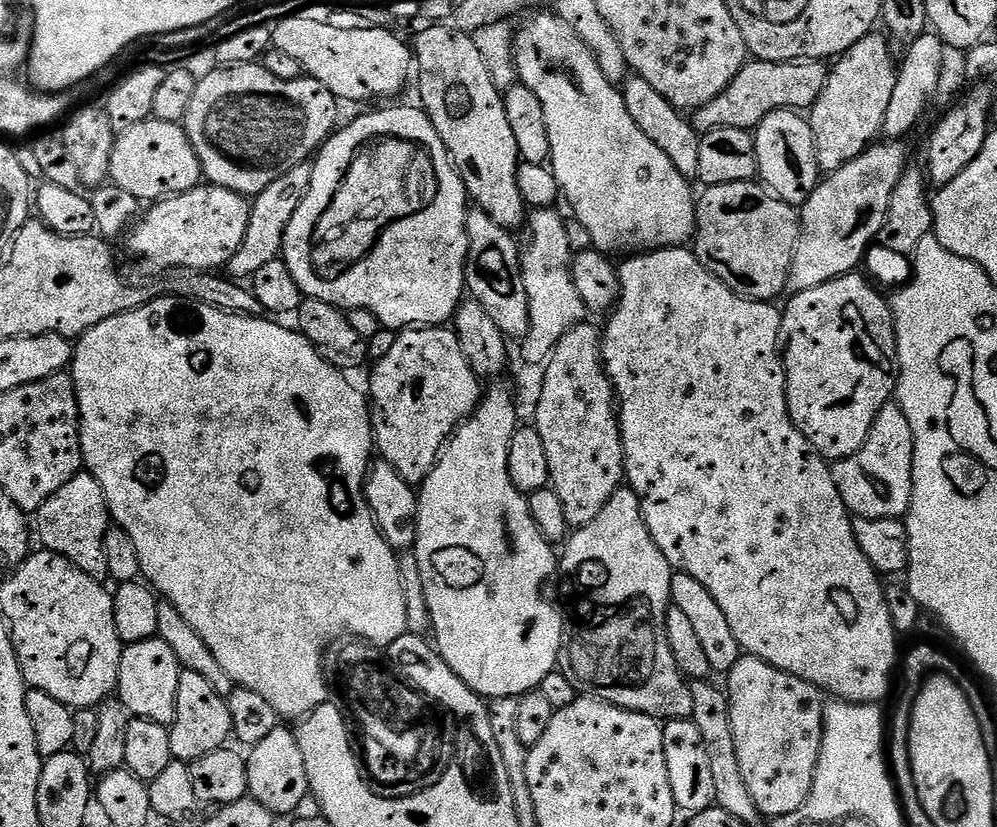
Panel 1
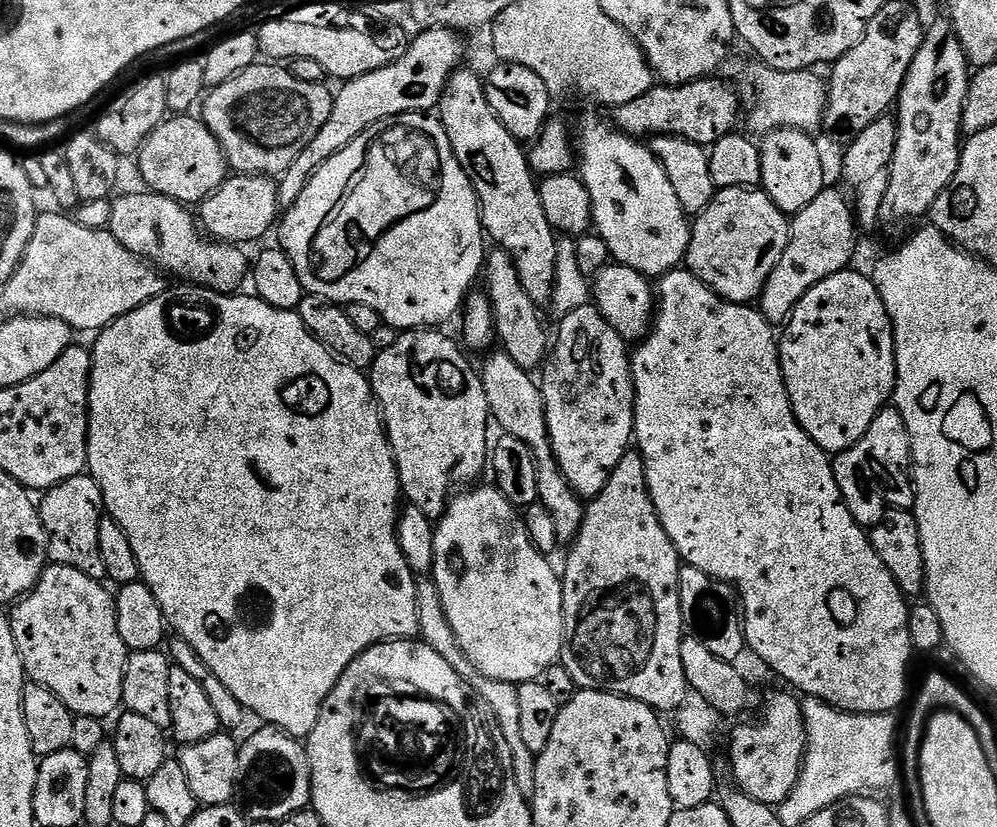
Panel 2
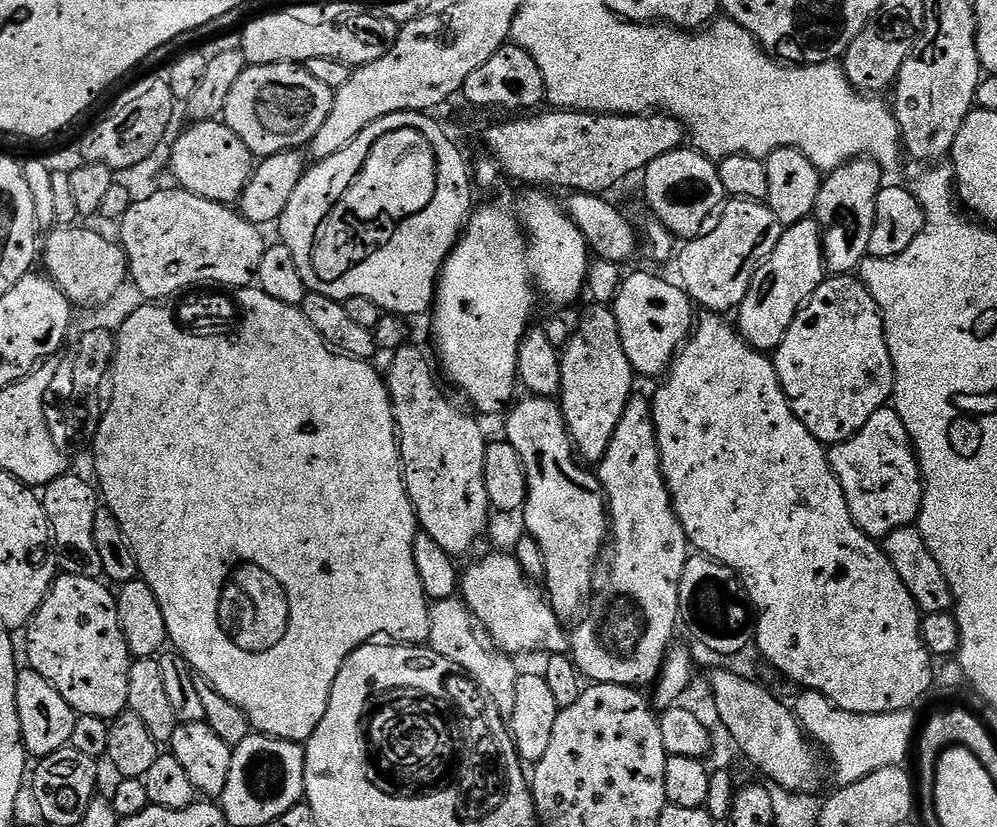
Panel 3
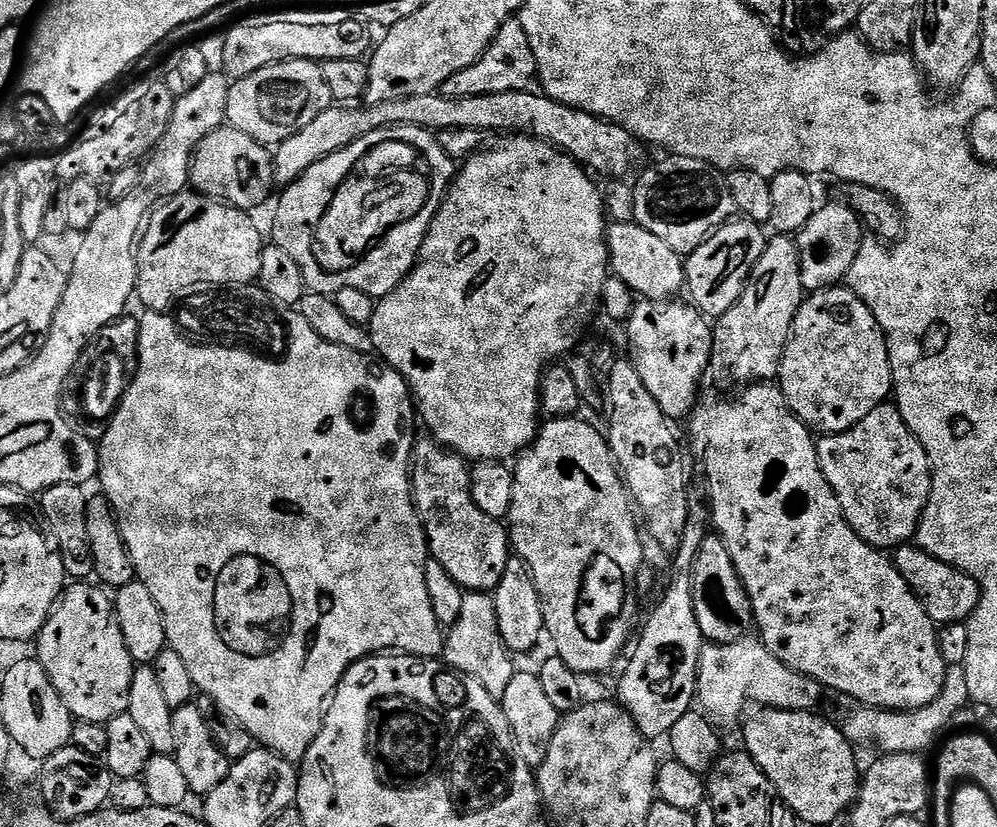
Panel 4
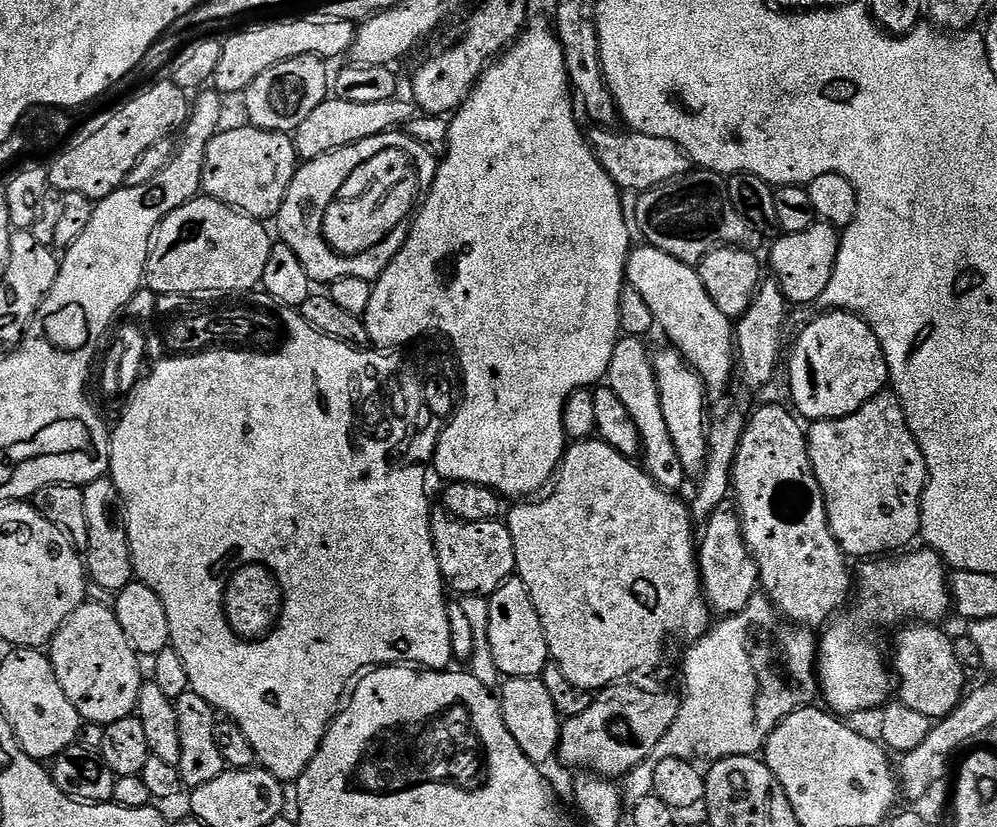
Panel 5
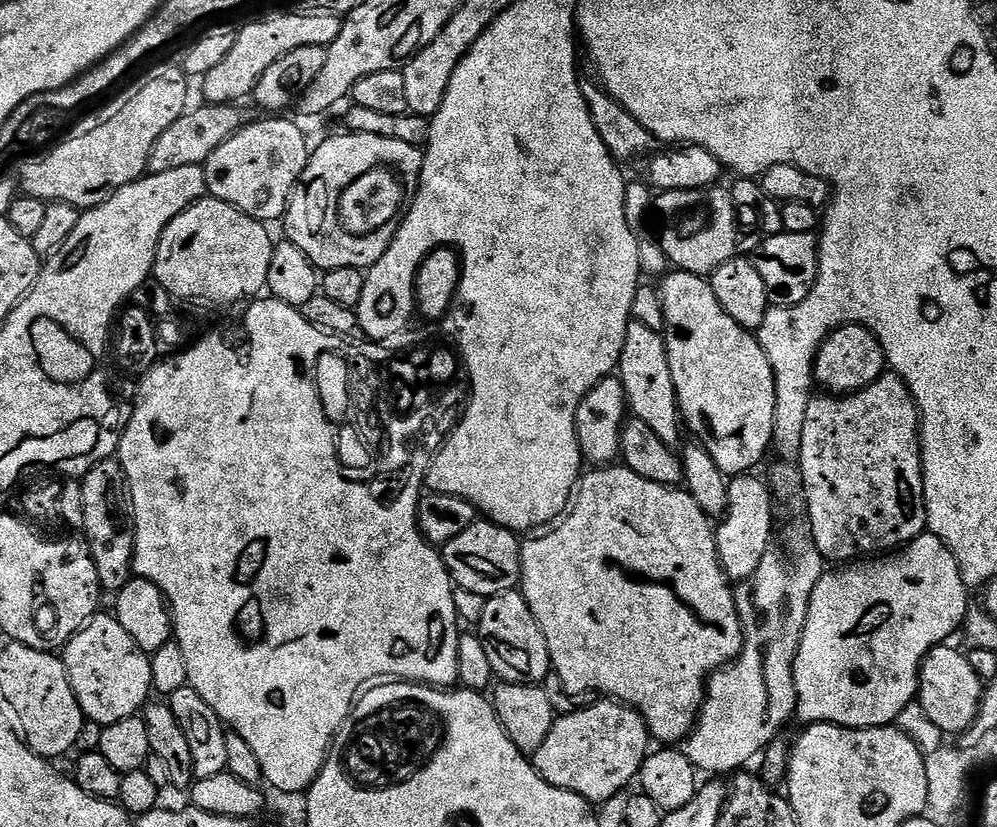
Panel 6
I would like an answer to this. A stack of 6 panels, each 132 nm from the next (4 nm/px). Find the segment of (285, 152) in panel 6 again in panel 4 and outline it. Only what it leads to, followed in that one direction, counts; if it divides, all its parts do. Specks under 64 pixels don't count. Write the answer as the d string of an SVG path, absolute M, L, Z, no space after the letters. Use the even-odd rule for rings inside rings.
M225 126L201 142L192 156L191 187L201 196L210 196L233 208L252 210L255 204L264 204L274 189L276 165L274 156L265 145L250 134Z

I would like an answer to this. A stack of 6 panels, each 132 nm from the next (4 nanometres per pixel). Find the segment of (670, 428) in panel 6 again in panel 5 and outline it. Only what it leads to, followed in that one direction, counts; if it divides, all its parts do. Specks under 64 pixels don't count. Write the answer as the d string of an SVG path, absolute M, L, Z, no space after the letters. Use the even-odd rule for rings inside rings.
M621 335L614 346L614 358L610 358L610 370L606 377L606 384L607 387L612 388L623 406L626 406L630 418L634 418L634 426L638 426L644 471L652 475L658 486L669 490L680 490L676 488L680 488L686 483L686 477L682 470L682 462L678 462L678 450L674 450L674 441L670 438L670 430L666 430L666 418L662 414L662 398L658 398L658 382L652 365L653 353L648 352L648 348L644 344L647 343L639 336Z

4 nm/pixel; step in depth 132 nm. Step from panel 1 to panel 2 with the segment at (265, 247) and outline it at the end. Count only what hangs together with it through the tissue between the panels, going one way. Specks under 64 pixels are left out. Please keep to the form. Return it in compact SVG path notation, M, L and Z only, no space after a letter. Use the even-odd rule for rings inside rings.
M450 28L426 30L420 36L411 37L406 54L402 54L402 58L398 58L393 64L347 81L341 87L344 89L340 93L338 91L335 93L330 118L326 118L326 126L322 126L322 130L318 130L318 134L314 134L312 141L306 145L306 150L302 150L302 154L298 154L298 158L294 158L294 162L290 162L286 171L280 173L276 189L281 209L287 210L290 206L294 206L294 202L298 202L298 194L302 194L302 190L306 190L306 182L310 182L312 175L329 158L338 154L338 150L350 146L350 142L354 142L354 138L358 138L358 134L362 134L370 126L377 124L379 120L411 112L431 113L440 103L446 82L452 77L453 72L461 67L463 60L460 59L464 56L464 44L460 40L463 40L461 33Z

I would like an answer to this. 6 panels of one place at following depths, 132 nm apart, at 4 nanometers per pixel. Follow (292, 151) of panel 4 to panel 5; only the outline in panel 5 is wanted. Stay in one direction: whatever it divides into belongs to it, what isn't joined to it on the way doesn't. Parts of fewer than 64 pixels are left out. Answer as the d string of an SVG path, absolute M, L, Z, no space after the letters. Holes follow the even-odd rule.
M329 98L321 102L315 110L298 126L294 133L296 155L301 161L316 160L328 152L345 148L351 144L362 142L366 138L374 138L383 132L391 132L407 125L418 109L411 99L397 98L386 102L342 102ZM596 126L591 130L593 132L590 132L590 143L593 154L598 158L602 170L606 170L606 174L610 174L613 182L625 193L633 192L633 194L639 194L648 192L651 188L657 188L659 184L665 184L674 178L684 176L690 170L688 153L683 152L677 144L670 142L666 138L654 138L650 134L642 134L631 130L615 132L617 129L612 126Z

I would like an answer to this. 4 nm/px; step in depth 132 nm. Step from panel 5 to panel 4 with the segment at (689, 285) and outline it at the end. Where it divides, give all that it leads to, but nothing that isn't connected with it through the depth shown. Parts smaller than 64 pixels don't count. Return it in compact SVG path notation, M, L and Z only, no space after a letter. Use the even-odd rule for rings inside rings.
M641 224L607 225L608 259L611 275L622 278L637 297L645 300L670 300L685 291L684 260L681 253L670 250L662 238L650 234Z

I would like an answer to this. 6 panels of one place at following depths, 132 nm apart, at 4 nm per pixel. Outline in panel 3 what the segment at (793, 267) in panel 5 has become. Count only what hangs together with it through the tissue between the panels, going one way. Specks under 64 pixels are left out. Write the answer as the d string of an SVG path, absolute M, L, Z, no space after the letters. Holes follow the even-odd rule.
M857 158L823 177L814 219L820 225L824 267L832 274L852 274L868 256L870 236L876 228L875 202L882 187L882 169L871 158Z

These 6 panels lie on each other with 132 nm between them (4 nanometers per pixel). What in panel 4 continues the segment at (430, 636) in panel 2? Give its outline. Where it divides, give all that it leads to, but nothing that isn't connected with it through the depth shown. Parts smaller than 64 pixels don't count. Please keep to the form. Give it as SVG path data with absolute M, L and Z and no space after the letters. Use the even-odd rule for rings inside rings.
M465 591L462 598L462 614L458 614L458 622L454 622L446 632L442 660L447 667L468 674L471 680L481 689L484 687L496 702L503 701L506 686L510 686L510 678L514 678L518 664L512 661L515 660L514 654L506 646L502 630L498 628L495 595Z

